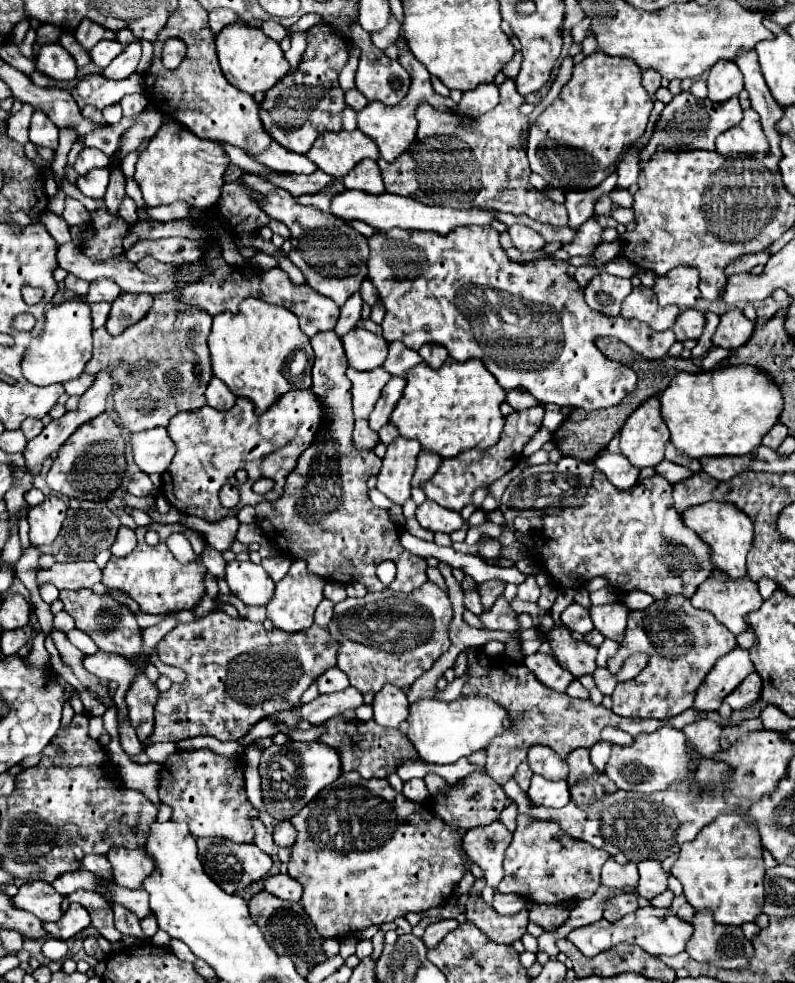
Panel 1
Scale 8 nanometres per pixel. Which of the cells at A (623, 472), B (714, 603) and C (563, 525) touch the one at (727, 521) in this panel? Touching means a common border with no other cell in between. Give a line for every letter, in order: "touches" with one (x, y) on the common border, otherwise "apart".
A: apart
B: touches (728, 576)
C: touches (702, 541)

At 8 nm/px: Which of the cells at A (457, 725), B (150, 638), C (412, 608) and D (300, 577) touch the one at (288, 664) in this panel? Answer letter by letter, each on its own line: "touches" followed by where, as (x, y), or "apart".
A: apart
B: touches (165, 635)
C: touches (336, 643)
D: touches (293, 632)

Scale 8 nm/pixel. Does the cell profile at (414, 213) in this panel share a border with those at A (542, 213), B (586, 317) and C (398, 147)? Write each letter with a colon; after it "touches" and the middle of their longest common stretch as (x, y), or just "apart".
A: touches (440, 205)
B: touches (430, 230)
C: apart

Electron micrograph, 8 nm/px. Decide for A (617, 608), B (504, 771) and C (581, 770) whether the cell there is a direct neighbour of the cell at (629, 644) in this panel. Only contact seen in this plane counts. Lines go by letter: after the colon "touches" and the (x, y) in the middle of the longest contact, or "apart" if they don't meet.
A: touches (626, 627)
B: touches (648, 718)
C: apart

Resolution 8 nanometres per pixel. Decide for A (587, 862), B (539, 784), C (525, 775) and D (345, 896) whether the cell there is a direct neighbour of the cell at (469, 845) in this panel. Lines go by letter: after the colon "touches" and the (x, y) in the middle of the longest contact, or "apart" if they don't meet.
A: touches (503, 860)
B: apart
C: apart
D: touches (463, 849)

